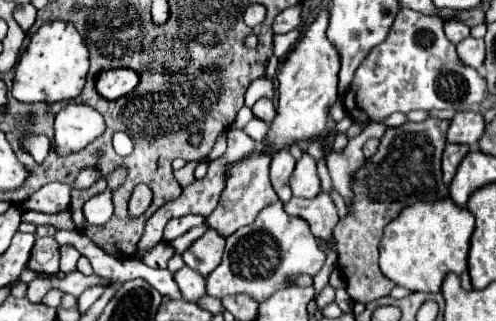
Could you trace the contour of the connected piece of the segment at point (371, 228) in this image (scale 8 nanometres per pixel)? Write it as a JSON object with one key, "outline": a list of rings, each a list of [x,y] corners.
{"outline":[[[429,117],[421,123],[407,121],[401,127],[389,127],[385,137],[381,139],[379,151],[365,163],[363,169],[353,177],[355,203],[349,209],[345,219],[333,229],[333,237],[337,239],[339,253],[339,271],[345,277],[347,293],[353,301],[371,303],[377,301],[395,287],[381,269],[379,269],[379,241],[383,237],[383,229],[391,223],[401,209],[417,203],[417,201],[439,201],[449,197],[449,189],[443,183],[441,175],[441,153],[445,149],[445,133],[449,129],[447,119]]]}

